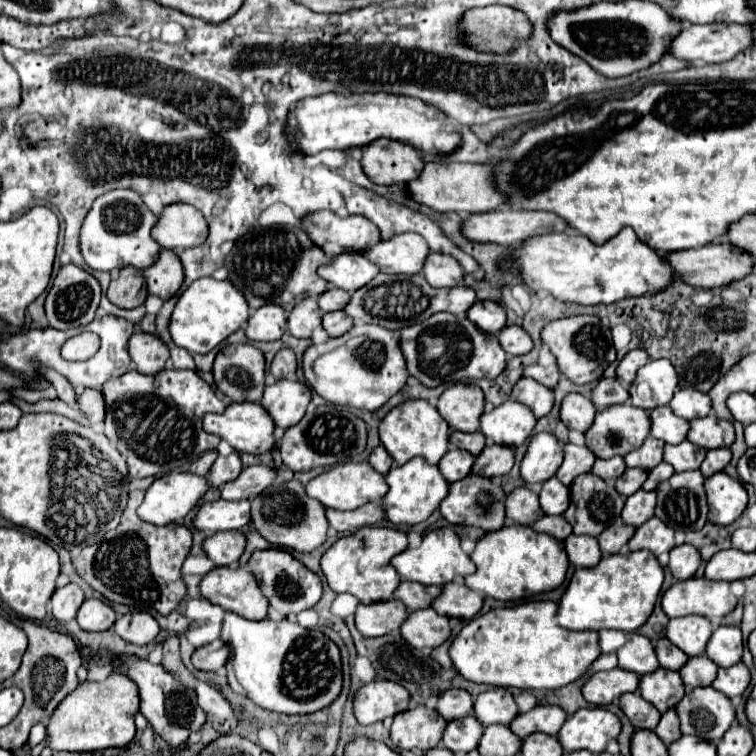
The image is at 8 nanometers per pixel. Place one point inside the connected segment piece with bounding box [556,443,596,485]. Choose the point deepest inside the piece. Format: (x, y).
(577, 460)

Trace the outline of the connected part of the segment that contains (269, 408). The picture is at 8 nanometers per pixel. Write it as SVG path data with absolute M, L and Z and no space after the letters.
M276 381L264 389L260 405L274 419L276 427L288 429L296 425L310 403L310 389L300 381Z

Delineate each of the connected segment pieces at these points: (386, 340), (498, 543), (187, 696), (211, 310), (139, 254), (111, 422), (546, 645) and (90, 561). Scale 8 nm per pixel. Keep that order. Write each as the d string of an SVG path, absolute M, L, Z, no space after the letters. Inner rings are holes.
M360 325L340 339L328 339L322 345L310 345L302 355L304 379L320 397L332 405L376 411L404 387L408 377L398 339L398 331Z
M510 525L500 531L486 533L476 543L470 559L476 565L476 573L464 579L466 587L482 597L494 597L500 601L514 601L542 591L552 591L564 581L568 569L568 555L562 543L552 535L534 531L528 525Z
M108 653L114 669L126 669L126 675L136 683L138 695L140 695L140 713L148 719L148 723L154 727L154 731L172 747L182 747L192 731L198 731L206 715L200 709L196 701L196 693L184 685L180 685L174 675L170 675L162 665L154 665L146 659L140 659L136 655L112 655Z
M212 277L196 279L178 299L170 317L170 337L172 341L190 353L208 353L248 319L248 303L242 299L240 291L228 281L216 281Z
M114 189L98 197L80 229L80 251L86 265L94 271L112 271L124 267L144 269L158 259L160 247L150 237L156 215L142 203L140 195L130 189Z
M162 369L156 375L128 371L118 379L110 379L102 387L102 395L106 401L104 435L126 459L130 477L170 475L202 453L214 451L220 443L220 439L202 431L202 415L222 413L226 405L196 371Z
M528 601L514 607L492 609L480 617L470 619L460 633L452 639L450 659L458 673L472 683L492 687L518 687L518 689L558 689L582 677L586 667L600 655L596 631L562 631L554 619L554 601Z
M132 491L122 521L114 531L108 531L100 543L84 547L74 559L76 573L98 593L112 603L126 603L136 609L156 609L168 615L186 597L186 587L180 579L180 567L190 551L192 533L180 525L152 525L138 517L136 509L142 503L142 491Z

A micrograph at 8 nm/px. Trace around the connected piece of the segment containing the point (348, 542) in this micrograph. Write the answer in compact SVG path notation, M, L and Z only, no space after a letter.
M362 527L352 535L340 537L320 559L322 573L326 575L328 587L334 593L350 593L360 603L388 601L400 583L400 575L390 565L390 559L404 551L408 545L406 533L386 527Z

